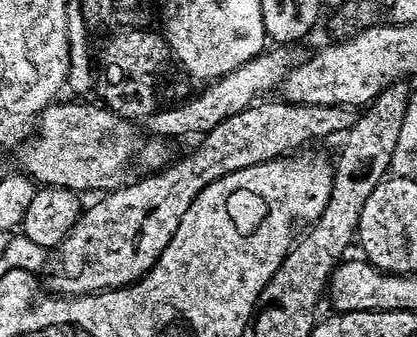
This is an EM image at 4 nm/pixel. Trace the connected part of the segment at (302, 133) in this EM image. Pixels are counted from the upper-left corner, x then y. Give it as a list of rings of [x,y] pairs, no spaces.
[[[258,101],[253,105],[246,107],[243,111],[229,116],[228,118],[219,122],[211,131],[203,134],[197,140],[198,148],[191,153],[190,157],[186,157],[179,161],[178,164],[167,166],[165,169],[149,174],[146,178],[140,179],[136,183],[127,185],[119,185],[113,191],[107,191],[101,196],[99,203],[94,203],[85,208],[82,216],[76,221],[76,225],[72,225],[72,229],[68,233],[68,237],[56,249],[58,260],[54,263],[54,268],[49,268],[48,279],[78,279],[80,273],[88,271],[88,295],[96,294],[100,291],[108,291],[114,288],[127,287],[132,283],[137,283],[138,280],[144,276],[156,265],[157,259],[164,252],[164,247],[168,245],[168,241],[172,241],[172,233],[176,233],[176,225],[180,225],[180,217],[184,217],[184,209],[188,209],[188,205],[192,205],[192,201],[196,197],[196,193],[200,193],[200,189],[204,189],[212,181],[216,181],[220,177],[224,177],[228,173],[236,173],[236,169],[248,169],[248,165],[260,165],[264,161],[272,161],[273,159],[280,159],[283,155],[293,152],[295,149],[303,148],[304,143],[310,143],[313,139],[326,139],[329,135],[341,136],[343,133],[350,131],[352,125],[356,125],[359,117],[359,112],[352,107],[332,107],[332,106],[312,106],[304,105],[303,103],[291,103],[289,101],[281,101],[282,103],[264,103],[266,101]]]

